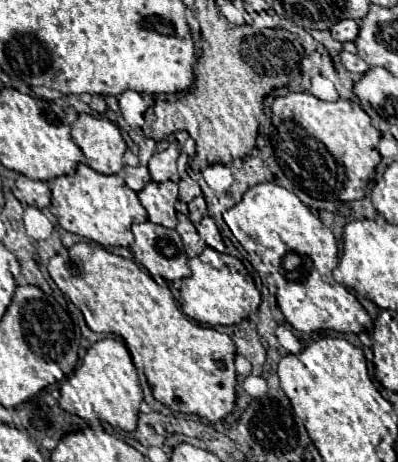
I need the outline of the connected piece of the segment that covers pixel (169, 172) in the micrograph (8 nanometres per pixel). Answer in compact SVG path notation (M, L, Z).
M171 143L165 151L161 153L155 153L151 159L149 159L149 173L151 173L151 179L161 183L161 181L179 181L179 175L177 175L177 157L181 153L181 147L179 143Z

